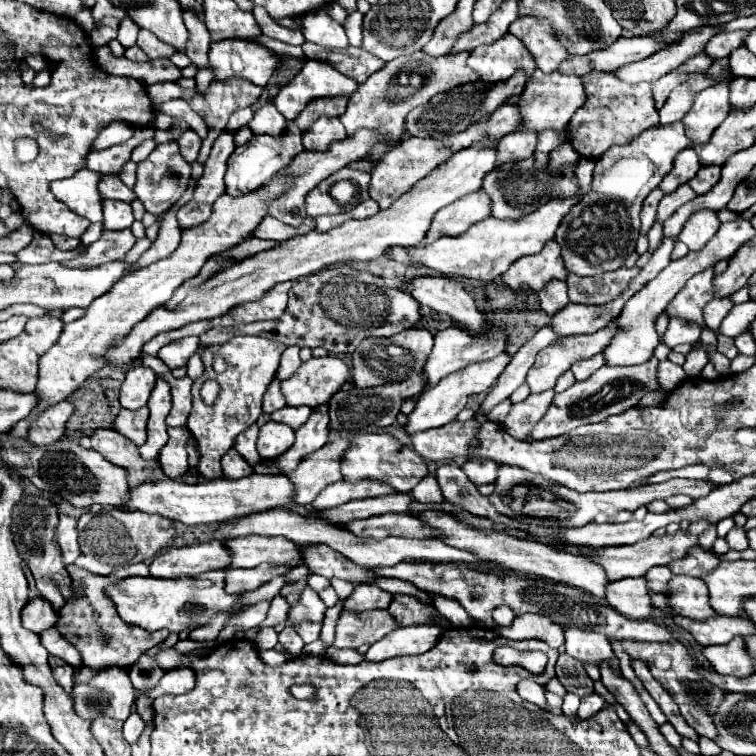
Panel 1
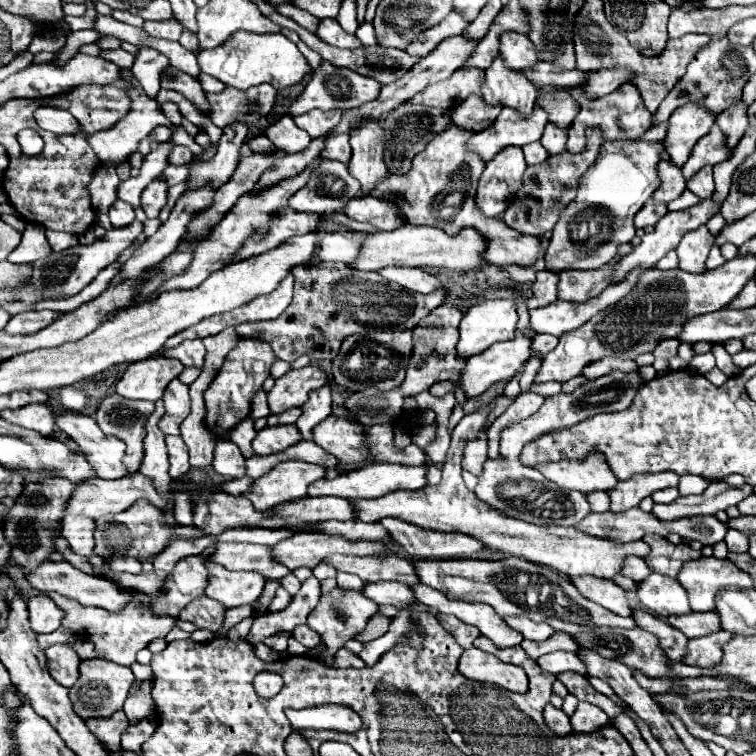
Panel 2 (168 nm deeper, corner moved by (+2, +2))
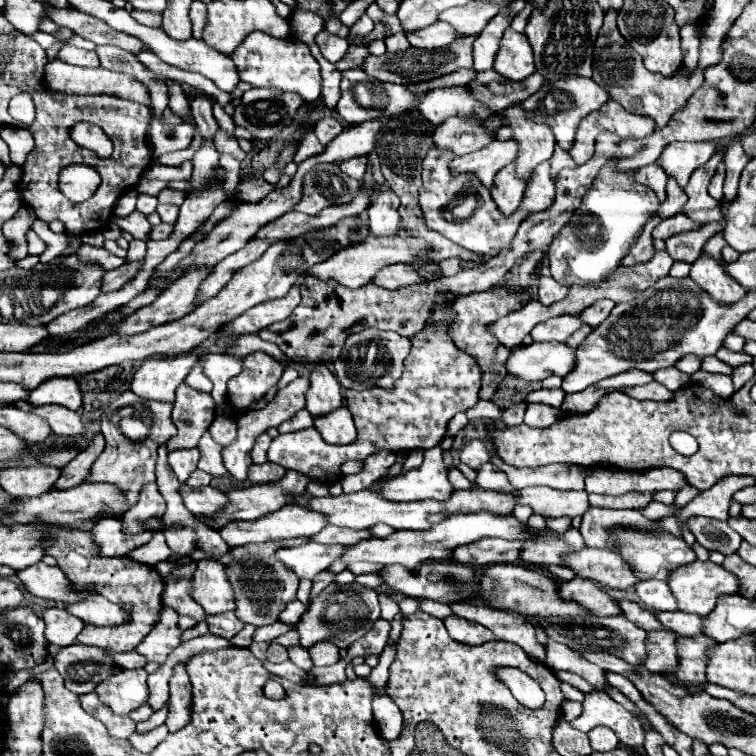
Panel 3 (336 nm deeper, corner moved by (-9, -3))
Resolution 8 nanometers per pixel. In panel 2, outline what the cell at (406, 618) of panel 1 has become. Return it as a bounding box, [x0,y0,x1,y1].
[357,612,389,642]

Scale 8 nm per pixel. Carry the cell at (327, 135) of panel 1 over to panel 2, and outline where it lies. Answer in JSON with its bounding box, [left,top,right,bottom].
[321,134,351,162]

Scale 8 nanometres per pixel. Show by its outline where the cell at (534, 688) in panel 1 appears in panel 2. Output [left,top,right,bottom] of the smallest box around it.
[543,704,573,734]

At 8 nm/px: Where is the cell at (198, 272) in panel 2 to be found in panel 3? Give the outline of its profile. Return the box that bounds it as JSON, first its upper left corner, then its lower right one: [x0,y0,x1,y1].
[118,267,210,335]

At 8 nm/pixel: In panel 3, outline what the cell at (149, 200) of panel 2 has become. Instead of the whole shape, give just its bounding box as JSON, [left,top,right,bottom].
[158,205,178,223]

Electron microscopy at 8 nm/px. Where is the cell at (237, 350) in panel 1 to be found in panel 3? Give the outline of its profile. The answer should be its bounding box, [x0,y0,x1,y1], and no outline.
[228,351,284,409]

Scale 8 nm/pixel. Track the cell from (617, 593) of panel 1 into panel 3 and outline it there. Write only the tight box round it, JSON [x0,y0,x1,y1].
[560,579,620,617]

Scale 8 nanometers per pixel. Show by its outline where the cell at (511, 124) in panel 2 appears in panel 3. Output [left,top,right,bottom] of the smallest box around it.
[450,139,518,187]

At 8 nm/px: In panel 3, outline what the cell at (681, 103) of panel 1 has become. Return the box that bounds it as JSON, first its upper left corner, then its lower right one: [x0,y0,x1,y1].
[634,165,666,203]

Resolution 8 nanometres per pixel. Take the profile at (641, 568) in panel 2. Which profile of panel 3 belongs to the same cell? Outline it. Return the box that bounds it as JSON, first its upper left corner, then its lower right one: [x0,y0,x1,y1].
[562,549,638,589]

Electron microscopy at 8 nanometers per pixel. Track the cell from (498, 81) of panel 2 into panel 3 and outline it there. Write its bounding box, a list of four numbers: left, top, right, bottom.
[496,105,554,183]

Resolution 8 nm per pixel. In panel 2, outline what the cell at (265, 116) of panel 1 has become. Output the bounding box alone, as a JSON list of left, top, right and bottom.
[265,116,311,154]

